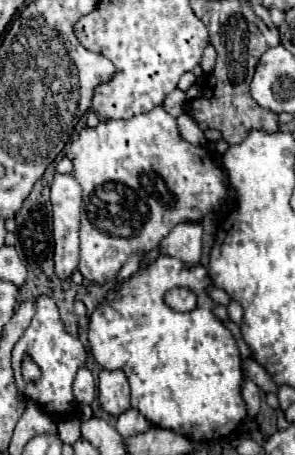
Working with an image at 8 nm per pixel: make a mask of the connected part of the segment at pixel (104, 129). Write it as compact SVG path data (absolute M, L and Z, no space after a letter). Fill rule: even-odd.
M161 106L127 120L105 120L95 128L83 128L67 148L67 158L73 162L73 176L83 188L79 272L95 284L113 280L131 254L157 248L177 224L201 222L229 194L225 172L203 146L193 146L179 136L175 118Z

